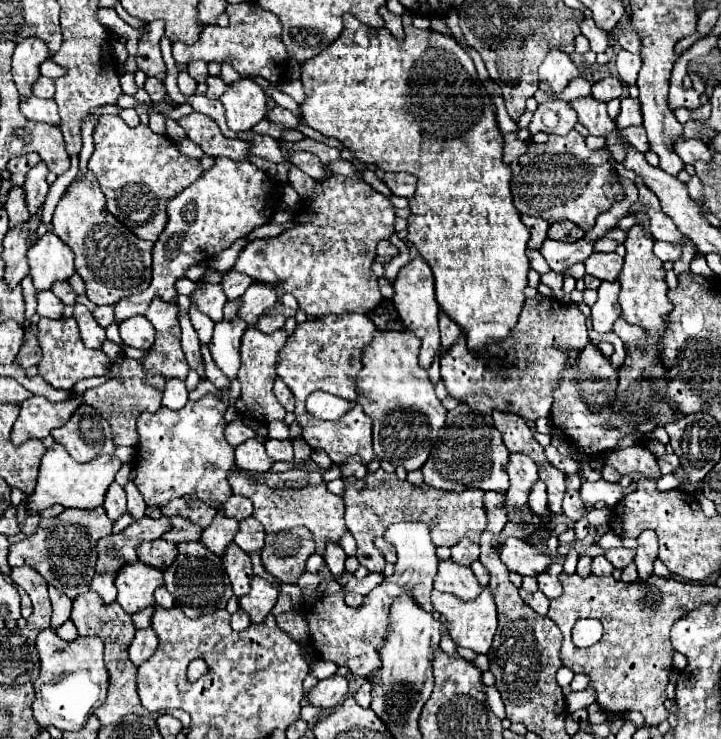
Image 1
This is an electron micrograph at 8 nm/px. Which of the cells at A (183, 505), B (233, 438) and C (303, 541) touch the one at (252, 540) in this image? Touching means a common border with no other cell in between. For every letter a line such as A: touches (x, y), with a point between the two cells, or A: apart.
A: apart
B: apart
C: touches (264, 542)

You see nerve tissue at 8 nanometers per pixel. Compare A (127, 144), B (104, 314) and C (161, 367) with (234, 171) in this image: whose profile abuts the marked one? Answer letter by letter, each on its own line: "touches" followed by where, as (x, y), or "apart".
A: touches (171, 199)
B: touches (113, 313)
C: touches (160, 299)

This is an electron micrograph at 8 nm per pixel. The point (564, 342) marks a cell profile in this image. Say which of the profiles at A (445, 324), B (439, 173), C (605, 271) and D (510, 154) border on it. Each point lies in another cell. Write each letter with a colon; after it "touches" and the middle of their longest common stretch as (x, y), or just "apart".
A: touches (451, 346)
B: touches (508, 334)
C: apart
D: apart

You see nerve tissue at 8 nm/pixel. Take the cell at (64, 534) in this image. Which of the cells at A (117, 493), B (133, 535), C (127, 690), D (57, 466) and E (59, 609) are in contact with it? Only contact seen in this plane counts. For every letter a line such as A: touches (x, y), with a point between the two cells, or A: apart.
A: touches (106, 514)
B: touches (97, 557)
C: touches (80, 594)
D: touches (83, 508)
E: touches (60, 591)

